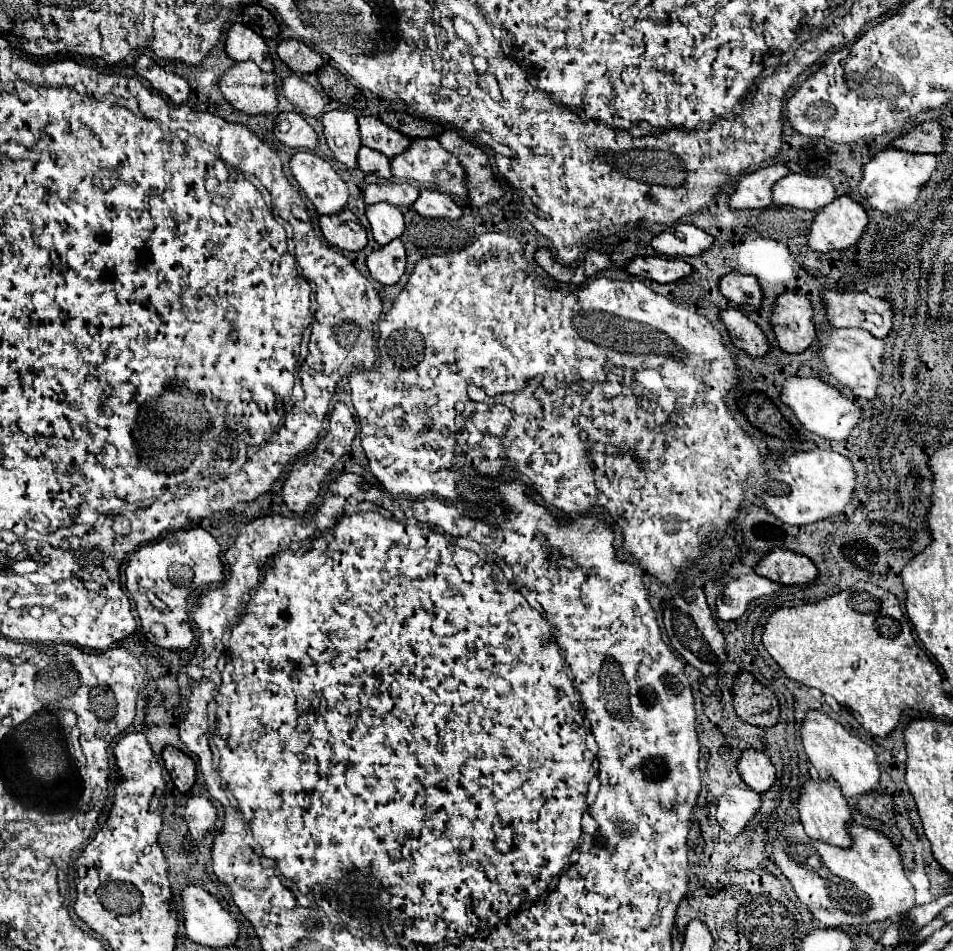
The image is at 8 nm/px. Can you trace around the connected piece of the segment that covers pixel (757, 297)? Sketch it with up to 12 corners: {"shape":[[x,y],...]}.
{"shape":[[726,274],[720,290],[748,312],[758,310],[764,292],[754,276]]}

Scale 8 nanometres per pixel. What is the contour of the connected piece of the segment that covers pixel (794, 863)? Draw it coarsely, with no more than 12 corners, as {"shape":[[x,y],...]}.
{"shape":[[802,824],[772,842],[828,928],[896,920],[914,886],[892,840],[852,824],[852,850]]}

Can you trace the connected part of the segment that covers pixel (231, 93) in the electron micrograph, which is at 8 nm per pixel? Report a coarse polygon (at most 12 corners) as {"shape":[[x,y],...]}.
{"shape":[[254,62],[220,80],[224,98],[246,114],[278,108],[276,74]]}

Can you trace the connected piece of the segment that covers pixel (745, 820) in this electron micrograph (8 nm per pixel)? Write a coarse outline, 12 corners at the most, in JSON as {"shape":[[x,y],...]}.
{"shape":[[732,788],[718,800],[718,822],[728,834],[748,830],[762,798]]}

